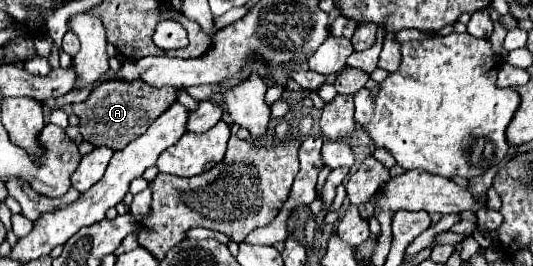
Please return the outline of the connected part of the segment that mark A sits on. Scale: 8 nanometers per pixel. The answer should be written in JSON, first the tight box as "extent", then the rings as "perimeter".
{"extent":[72,83,178,151],"perimeter":[[[100,83],[92,95],[78,105],[72,105],[72,111],[80,117],[80,133],[84,141],[92,143],[94,147],[110,147],[112,151],[118,151],[120,147],[126,147],[132,139],[140,137],[156,117],[160,117],[164,111],[168,111],[170,105],[174,105],[178,99],[176,87],[148,87],[146,83]]]}

